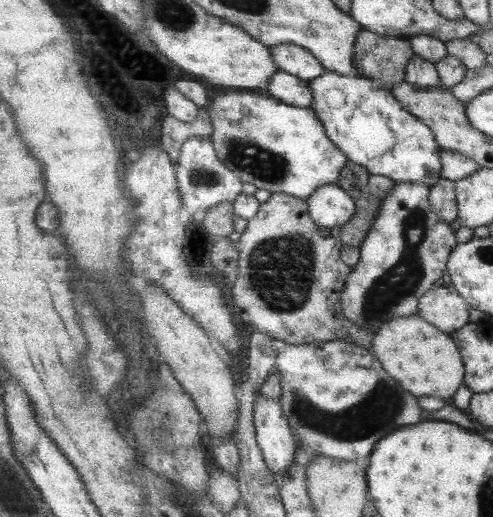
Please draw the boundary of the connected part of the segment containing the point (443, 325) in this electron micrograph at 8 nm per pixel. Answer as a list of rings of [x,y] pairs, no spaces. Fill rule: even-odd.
[[[440,284],[421,297],[419,316],[445,332],[458,332],[470,324],[469,307],[453,284]]]

